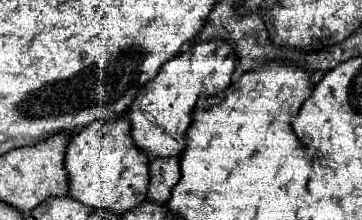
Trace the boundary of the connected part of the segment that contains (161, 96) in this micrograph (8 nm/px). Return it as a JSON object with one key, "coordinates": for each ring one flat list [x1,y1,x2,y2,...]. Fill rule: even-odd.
{"coordinates":[[224,40,198,42,176,58,168,60,156,78,144,84,128,108,134,146,148,158,178,156,184,150,184,134,190,126,190,114,200,96,216,96,230,86,236,70,236,54]]}

